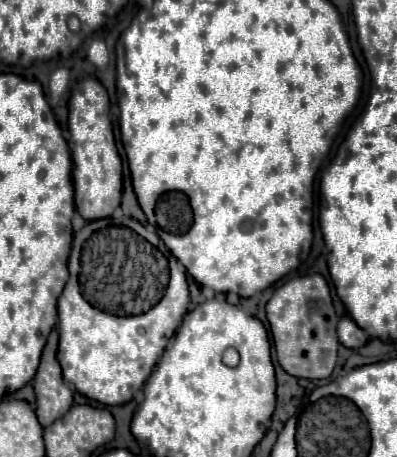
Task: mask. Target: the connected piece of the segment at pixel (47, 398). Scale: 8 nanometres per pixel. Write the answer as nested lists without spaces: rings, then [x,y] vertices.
[[[53,331],[47,339],[47,345],[43,349],[41,365],[37,369],[37,375],[33,377],[33,389],[37,395],[37,419],[41,427],[49,427],[55,419],[65,415],[73,403],[73,393],[65,385],[61,377],[61,367],[55,359],[57,351],[57,331]]]

